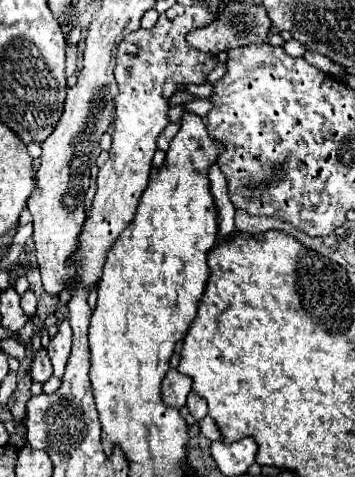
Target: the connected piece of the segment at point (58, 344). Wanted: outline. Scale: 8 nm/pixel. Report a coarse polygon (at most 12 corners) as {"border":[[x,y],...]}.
{"border":[[68,321],[58,325],[50,339],[48,355],[54,375],[62,379],[70,357],[72,329]]}

